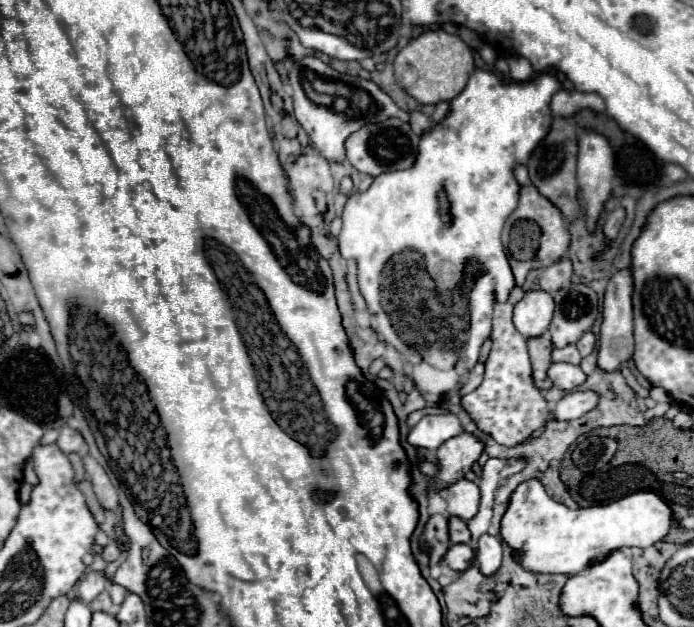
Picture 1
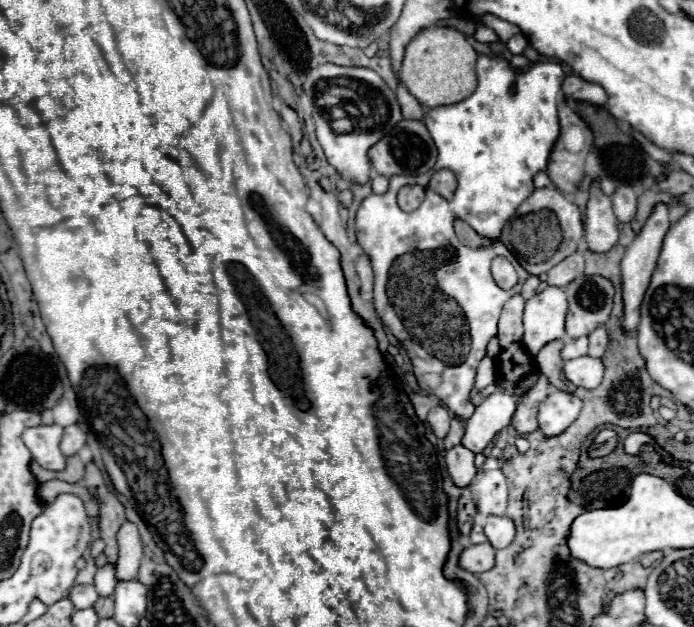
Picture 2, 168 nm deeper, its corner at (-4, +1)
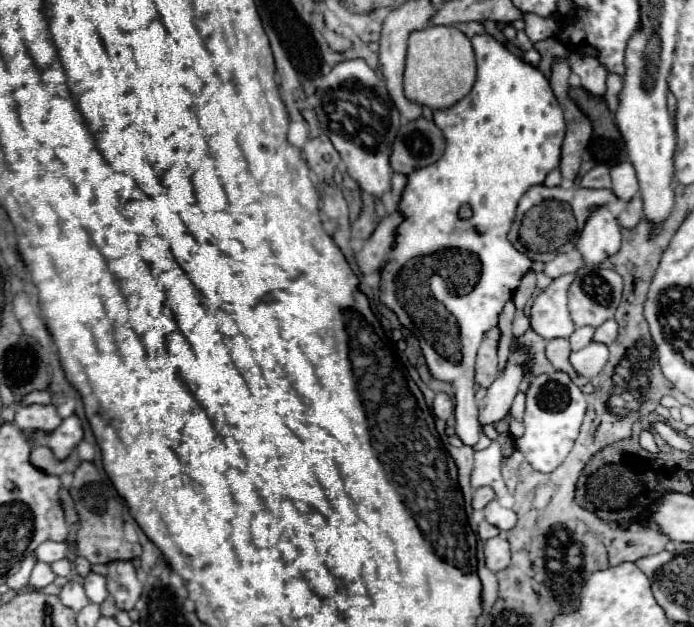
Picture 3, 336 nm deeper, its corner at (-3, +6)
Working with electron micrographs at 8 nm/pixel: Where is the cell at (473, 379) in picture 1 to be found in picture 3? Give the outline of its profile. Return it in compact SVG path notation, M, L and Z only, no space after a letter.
M499 326L491 328L491 332L487 332L487 336L483 338L483 344L477 352L477 362L475 362L475 382L483 388L491 386L493 380L499 374L497 368L497 346L499 346L499 338L501 338L501 330Z

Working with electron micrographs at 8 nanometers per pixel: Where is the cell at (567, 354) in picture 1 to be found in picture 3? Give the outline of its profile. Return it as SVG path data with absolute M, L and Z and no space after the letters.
M591 326L577 328L577 330L573 332L573 336L569 338L571 348L573 348L573 350L581 350L581 348L585 348L587 344L591 344L591 340L593 340L593 332L595 332L595 328L591 328Z

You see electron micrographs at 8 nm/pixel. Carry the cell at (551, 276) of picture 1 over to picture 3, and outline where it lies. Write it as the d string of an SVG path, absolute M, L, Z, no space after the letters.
M571 250L571 252L559 254L559 256L555 256L555 260L547 262L543 272L545 272L549 278L559 278L559 276L563 276L563 274L567 274L567 272L577 272L581 266L583 266L581 254L579 254L577 250Z

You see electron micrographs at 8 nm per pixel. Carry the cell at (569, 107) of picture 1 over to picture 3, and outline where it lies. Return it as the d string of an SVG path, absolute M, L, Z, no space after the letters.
M571 54L569 56L569 66L581 78L581 86L587 92L591 92L595 96L605 96L607 70L599 64L599 60L595 60L595 56Z

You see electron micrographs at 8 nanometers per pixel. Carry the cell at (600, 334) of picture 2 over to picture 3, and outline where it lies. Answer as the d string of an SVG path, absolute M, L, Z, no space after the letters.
M607 320L607 322L603 322L603 324L595 330L593 340L595 340L595 342L603 342L603 344L609 346L609 344L615 340L615 336L617 336L617 322L615 322L615 320Z

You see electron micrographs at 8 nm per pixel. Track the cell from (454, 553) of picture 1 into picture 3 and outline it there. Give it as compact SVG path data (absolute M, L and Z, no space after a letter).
M499 534L495 538L489 538L485 542L485 558L487 558L487 568L493 572L499 572L507 568L511 560L511 550L509 550L509 540Z

